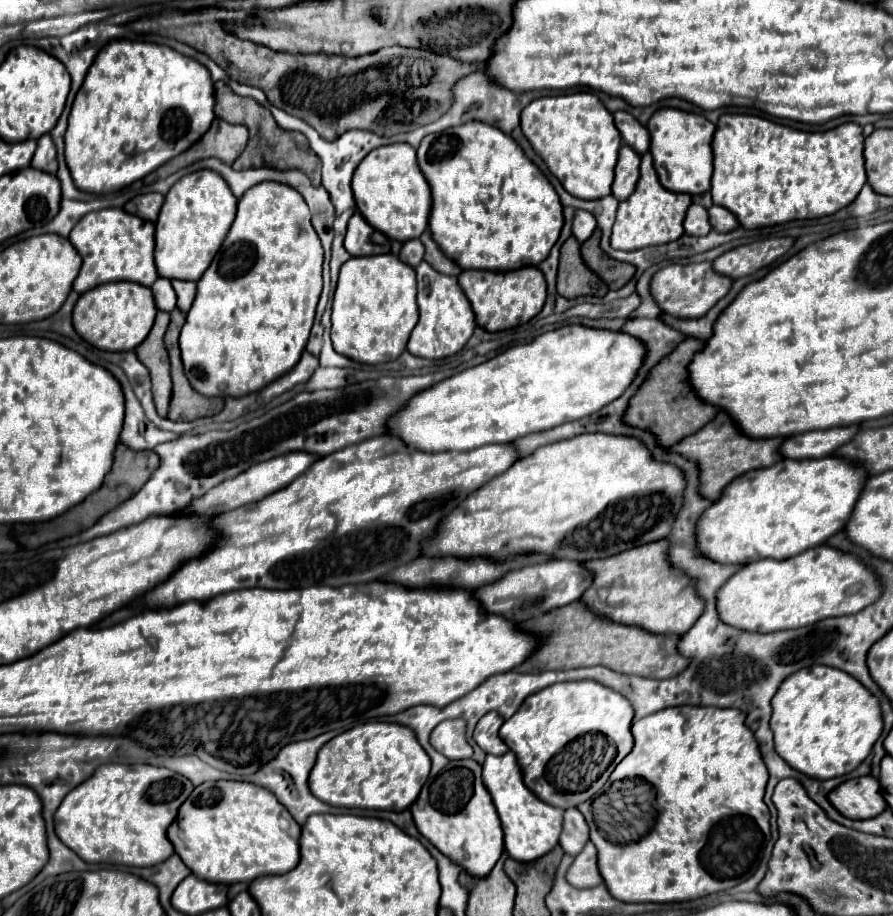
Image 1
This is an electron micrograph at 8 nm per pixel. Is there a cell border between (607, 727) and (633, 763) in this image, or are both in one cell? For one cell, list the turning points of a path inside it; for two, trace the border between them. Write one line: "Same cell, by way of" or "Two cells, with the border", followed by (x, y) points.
Two cells, with the border (578, 807), (586, 802), (586, 800), (593, 798), (604, 787), (616, 766), (632, 751), (634, 745), (634, 737), (631, 731), (633, 721)

